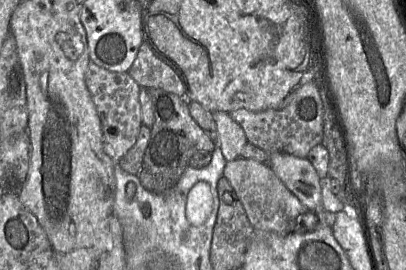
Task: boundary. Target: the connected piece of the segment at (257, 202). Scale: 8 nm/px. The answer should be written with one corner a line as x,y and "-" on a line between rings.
239,157
226,163
223,175
228,179
241,201
254,231
287,235
292,232
307,232
313,230
318,223
318,219
322,224
327,224
331,228
334,224
336,213
327,211
312,212
308,210
286,188
269,164

